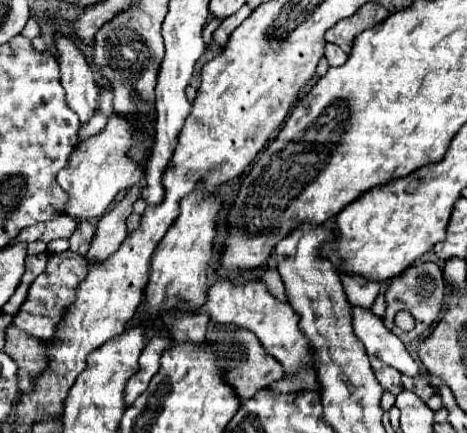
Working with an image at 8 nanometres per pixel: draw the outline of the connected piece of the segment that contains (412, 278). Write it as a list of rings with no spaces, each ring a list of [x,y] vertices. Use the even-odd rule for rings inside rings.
[[[416,262],[412,264],[400,278],[392,278],[390,288],[386,290],[384,298],[386,298],[386,316],[384,316],[384,326],[388,330],[392,330],[394,334],[400,334],[404,344],[412,344],[416,340],[422,338],[424,332],[428,332],[432,328],[432,324],[436,322],[440,310],[442,310],[442,300],[444,300],[444,278],[442,278],[442,270],[432,264],[432,262]],[[406,310],[414,316],[416,326],[410,332],[402,332],[400,328],[396,328],[394,324],[394,316],[396,312]]]

